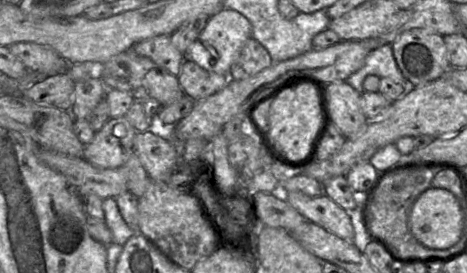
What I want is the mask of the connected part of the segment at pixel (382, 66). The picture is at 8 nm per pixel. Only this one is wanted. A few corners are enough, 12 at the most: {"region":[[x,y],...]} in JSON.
{"region":[[391,44],[372,50],[364,65],[346,80],[364,92],[368,75],[388,77],[412,88],[403,76]]}

